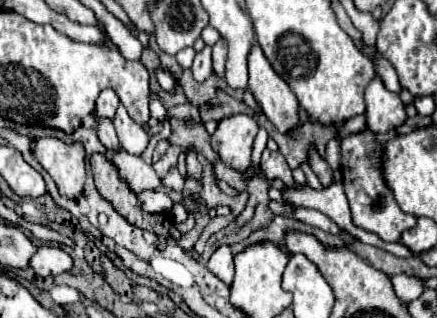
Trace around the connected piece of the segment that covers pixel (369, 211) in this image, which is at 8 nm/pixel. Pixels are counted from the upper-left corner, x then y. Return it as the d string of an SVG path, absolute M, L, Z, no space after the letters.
M369 129L357 135L349 135L347 139L341 141L341 171L343 171L345 195L349 199L353 223L357 227L373 231L385 241L399 241L401 231L411 229L415 225L417 217L413 217L411 213L403 213L397 201L393 199L393 193L383 183L375 135Z

